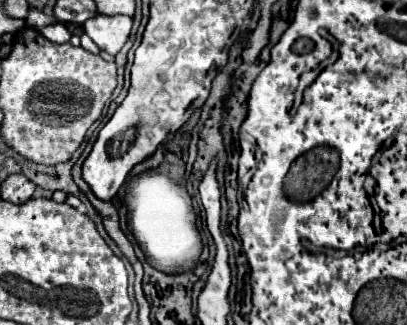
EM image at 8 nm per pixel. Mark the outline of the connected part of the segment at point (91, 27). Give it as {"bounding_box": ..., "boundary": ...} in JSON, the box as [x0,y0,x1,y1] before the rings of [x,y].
{"bounding_box":[84,16,132,56],"boundary":[[[94,16],[84,22],[84,32],[94,40],[100,50],[116,56],[120,48],[126,44],[132,30],[130,16]]]}

